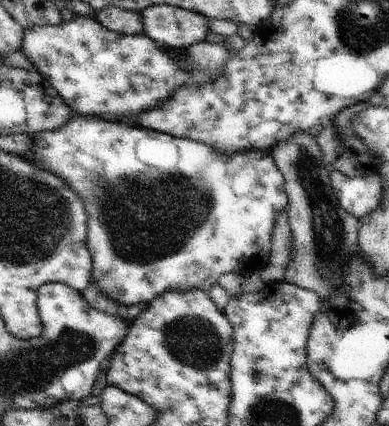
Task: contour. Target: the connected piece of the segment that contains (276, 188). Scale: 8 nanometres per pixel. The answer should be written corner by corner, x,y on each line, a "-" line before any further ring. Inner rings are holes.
74,113
74,115
70,118
70,122
66,126
63,126
61,129
34,134
32,137
32,145
33,147
30,149
30,155
25,156
31,159
30,163
33,163
37,169
45,169
45,171
48,171
49,173
52,173
53,175
61,178
61,181
63,181
63,183
65,183
69,189
77,191
76,194
82,199
86,212
88,213
87,249
90,251
92,257
92,276
90,283
94,286
96,285
96,287
101,290
110,300
117,302
119,305
127,305
127,307
129,307
129,305
135,305
135,303
148,304
149,302
152,302
157,296
160,296
162,293
168,292
169,290
181,290
182,292
186,292
187,290
197,288
208,292
212,285
217,283
217,279
219,279
221,275
235,272
237,275
242,275
243,277
248,278
253,275
253,273
259,274
270,260
273,230
278,215
282,214
284,210
288,209
288,198
286,197
286,191
284,188
283,174
275,165
273,156
269,152
259,152
257,150
244,149
244,152
237,152
233,155
222,154
221,152
218,152
218,149
214,148
210,143
203,143
189,138
176,138
172,135
166,134
165,132
145,129
141,126
129,125
129,123
125,122
109,122
105,119
99,119
97,116
88,116
77,113

